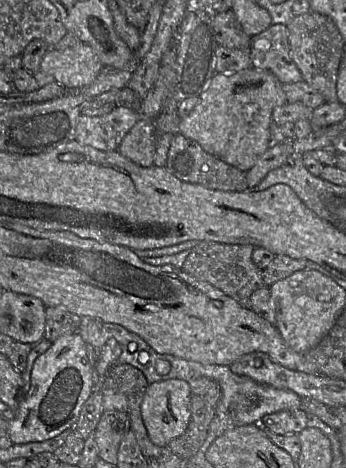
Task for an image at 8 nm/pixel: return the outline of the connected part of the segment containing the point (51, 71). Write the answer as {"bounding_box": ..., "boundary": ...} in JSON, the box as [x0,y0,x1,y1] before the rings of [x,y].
{"bounding_box":[40,43,103,89],"boundary":[[[78,43],[64,50],[49,49],[41,61],[40,71],[53,76],[67,89],[80,89],[90,85],[103,67],[89,45]]]}

